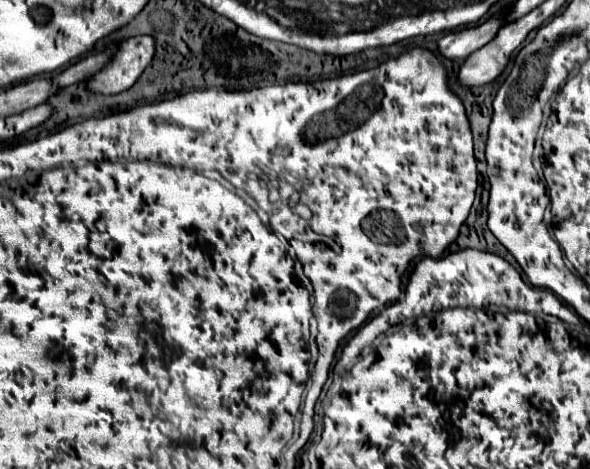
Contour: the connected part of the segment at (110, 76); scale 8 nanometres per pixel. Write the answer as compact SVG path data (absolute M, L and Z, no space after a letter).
M139 35L121 43L109 67L89 79L89 89L103 95L115 95L129 89L155 57L155 37Z

